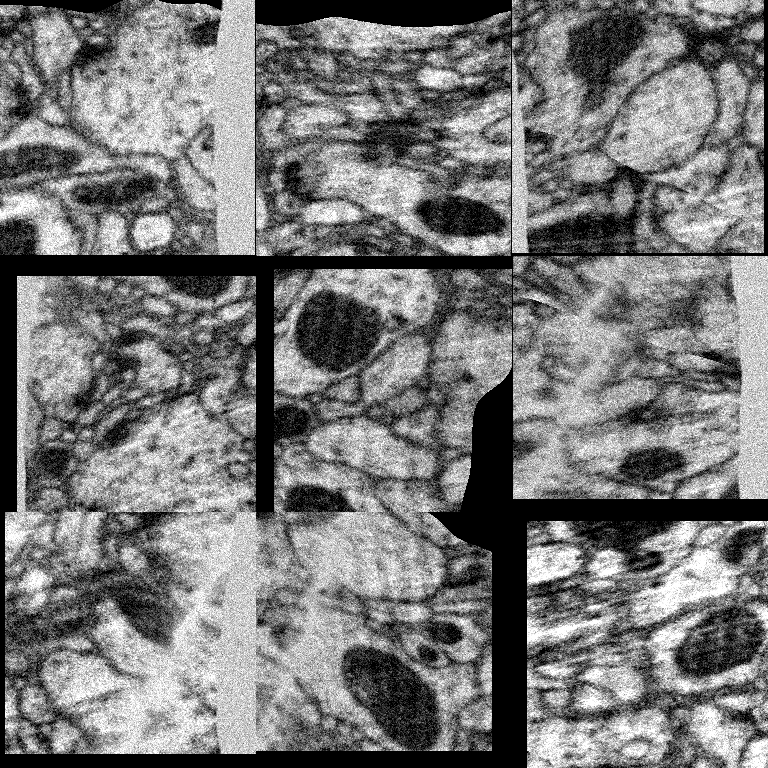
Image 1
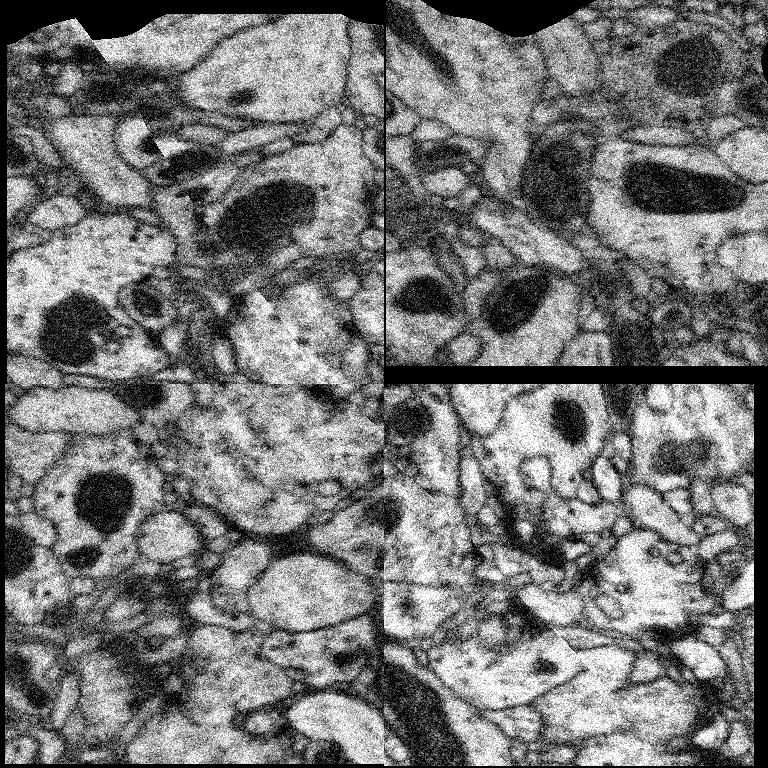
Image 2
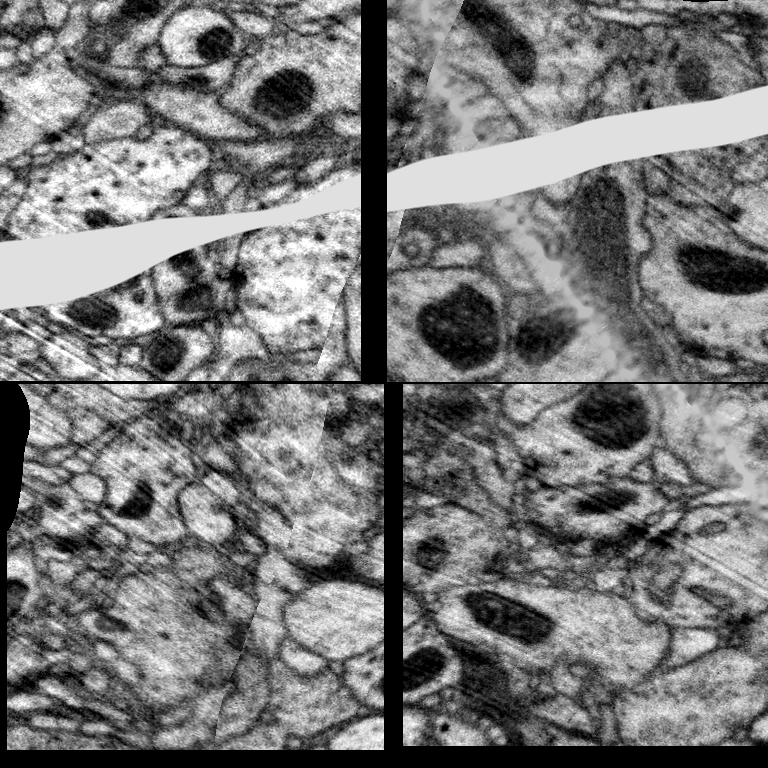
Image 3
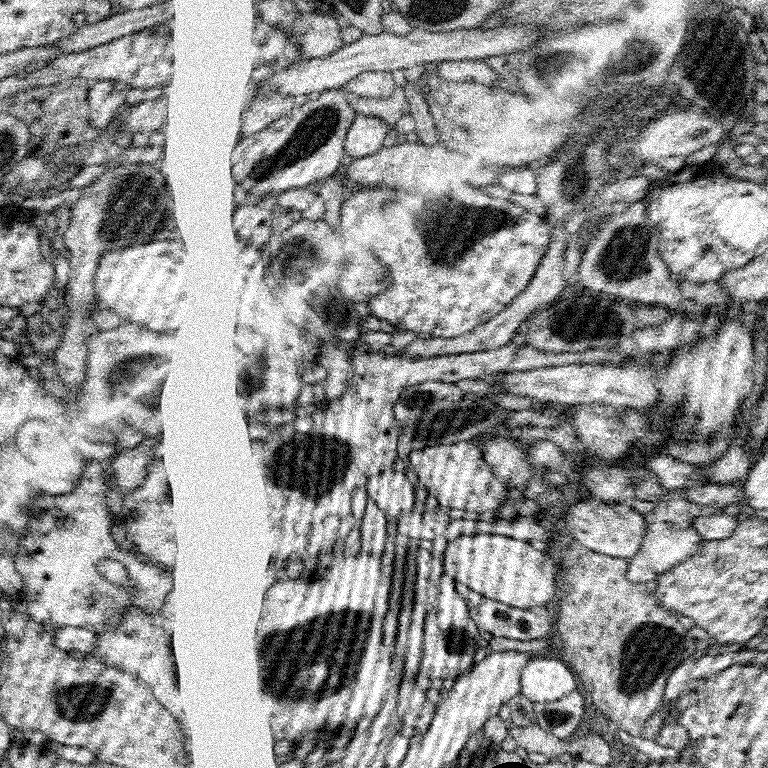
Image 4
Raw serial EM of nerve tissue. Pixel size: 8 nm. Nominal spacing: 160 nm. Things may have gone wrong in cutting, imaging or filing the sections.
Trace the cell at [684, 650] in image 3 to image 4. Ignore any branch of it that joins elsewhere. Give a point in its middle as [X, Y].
[80, 641]

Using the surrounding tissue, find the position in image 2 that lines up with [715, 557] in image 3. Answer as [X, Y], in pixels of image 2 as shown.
[650, 584]

